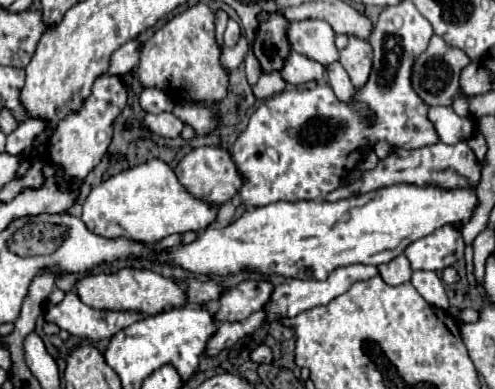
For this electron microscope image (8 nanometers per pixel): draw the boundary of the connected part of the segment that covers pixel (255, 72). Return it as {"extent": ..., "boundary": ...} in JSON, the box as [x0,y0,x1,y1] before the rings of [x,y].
{"extent":[245,52,261,86],"boundary":[[[251,52],[251,56],[247,56],[247,58],[245,58],[245,70],[247,70],[247,80],[249,80],[249,84],[253,86],[253,84],[257,82],[257,78],[261,76],[259,62],[257,62],[257,58],[253,56],[253,52]]]}

